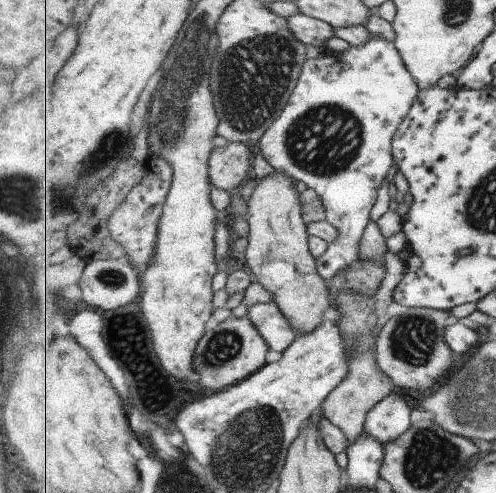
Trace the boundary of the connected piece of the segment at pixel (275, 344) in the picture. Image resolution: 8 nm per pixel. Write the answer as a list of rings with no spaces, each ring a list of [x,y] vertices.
[[[273,301],[248,307],[246,316],[267,336],[267,344],[277,352],[283,353],[299,338],[300,333],[290,326],[282,309]]]

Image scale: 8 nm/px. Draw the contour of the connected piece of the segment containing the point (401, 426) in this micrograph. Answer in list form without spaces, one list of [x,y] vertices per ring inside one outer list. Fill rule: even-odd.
[[[395,393],[388,395],[382,402],[379,402],[375,409],[367,416],[364,433],[377,438],[385,446],[388,441],[393,441],[402,436],[409,428],[411,428],[411,411],[413,402]]]

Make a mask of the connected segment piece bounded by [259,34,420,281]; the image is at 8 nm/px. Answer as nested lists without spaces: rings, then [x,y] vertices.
[[[372,34],[372,39],[366,45],[361,45],[360,47],[350,46],[349,50],[346,52],[331,52],[331,55],[328,57],[305,61],[298,85],[292,97],[289,99],[289,102],[286,104],[282,115],[272,124],[270,130],[263,135],[259,150],[261,150],[265,160],[270,162],[270,165],[273,166],[276,171],[286,173],[291,179],[297,182],[302,181],[306,188],[315,190],[325,204],[328,213],[328,222],[338,229],[338,240],[329,246],[327,253],[321,259],[317,260],[318,272],[325,281],[333,280],[341,270],[359,260],[361,240],[363,234],[366,232],[367,226],[370,224],[371,210],[373,210],[373,206],[375,206],[375,202],[377,202],[379,188],[383,186],[385,176],[389,174],[389,170],[391,170],[391,166],[393,166],[394,163],[392,154],[394,135],[398,132],[399,126],[403,123],[403,120],[409,115],[411,107],[414,106],[415,99],[418,98],[419,93],[420,86],[413,76],[413,73],[408,69],[400,52],[399,45],[388,40],[383,40],[382,37]]]

